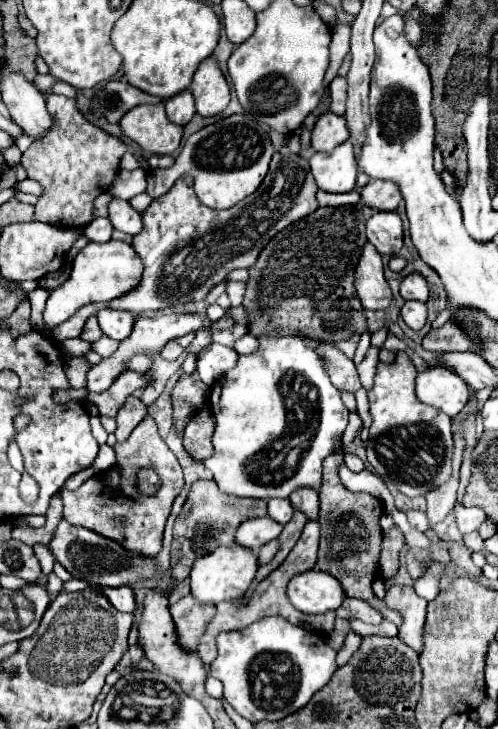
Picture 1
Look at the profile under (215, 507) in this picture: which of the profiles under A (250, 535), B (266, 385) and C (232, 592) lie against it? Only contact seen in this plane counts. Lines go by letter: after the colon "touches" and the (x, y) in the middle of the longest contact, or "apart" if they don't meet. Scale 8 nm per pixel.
A: touches (244, 521)
B: touches (236, 495)
C: touches (207, 554)

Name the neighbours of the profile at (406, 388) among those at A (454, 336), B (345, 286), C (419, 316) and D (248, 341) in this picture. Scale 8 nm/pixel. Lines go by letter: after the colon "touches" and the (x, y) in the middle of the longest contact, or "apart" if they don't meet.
A: apart
B: apart
C: apart
D: apart

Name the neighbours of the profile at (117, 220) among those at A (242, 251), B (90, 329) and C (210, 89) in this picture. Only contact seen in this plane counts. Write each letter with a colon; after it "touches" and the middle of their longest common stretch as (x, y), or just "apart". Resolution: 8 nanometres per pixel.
A: touches (142, 225)
B: apart
C: apart

